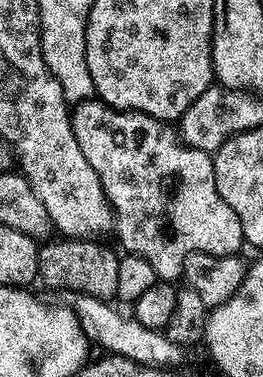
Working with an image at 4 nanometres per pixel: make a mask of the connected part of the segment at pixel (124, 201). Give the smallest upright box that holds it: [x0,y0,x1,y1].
[71,98,245,281]

